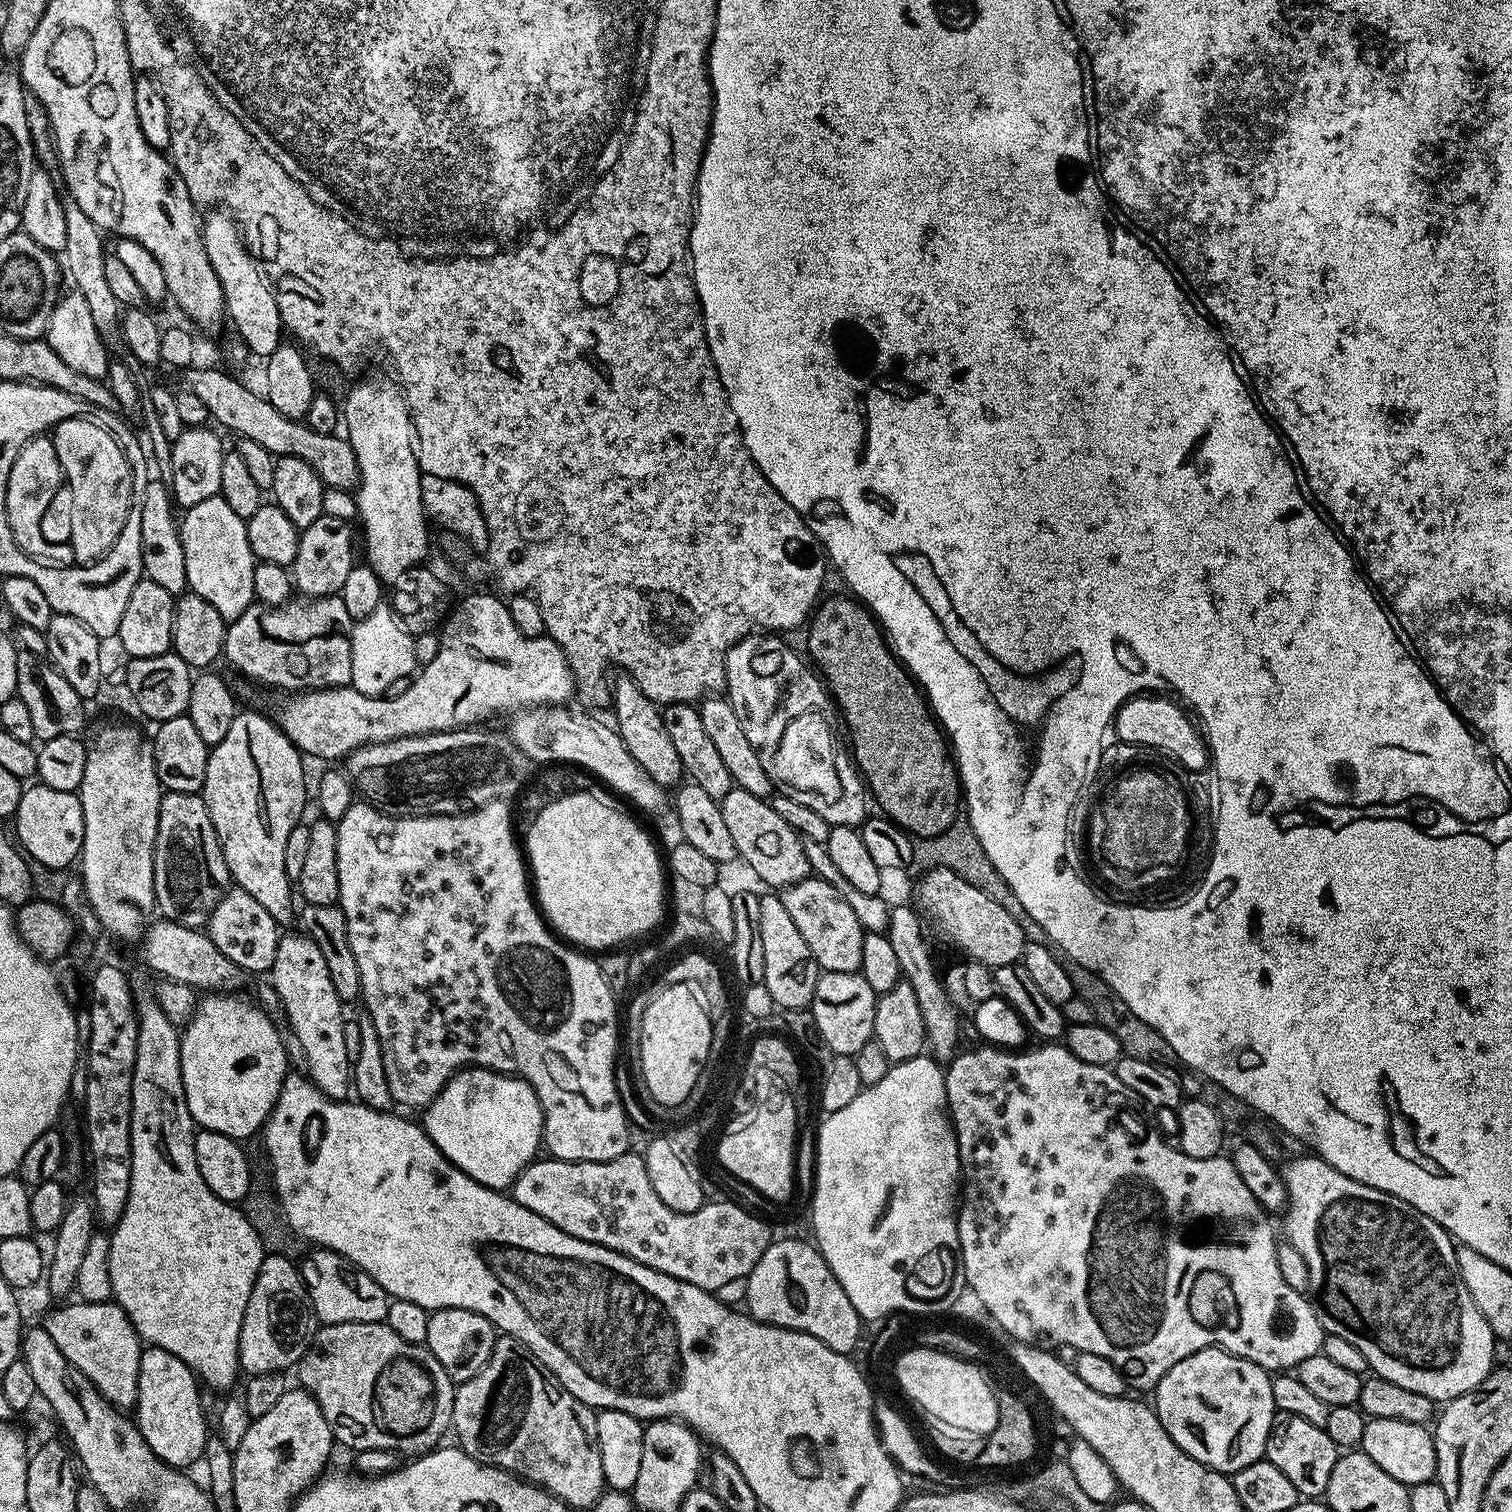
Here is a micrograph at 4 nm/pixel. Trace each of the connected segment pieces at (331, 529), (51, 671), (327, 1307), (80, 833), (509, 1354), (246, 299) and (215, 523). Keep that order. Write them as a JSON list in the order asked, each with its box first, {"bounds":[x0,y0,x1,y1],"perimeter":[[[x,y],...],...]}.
[{"bounds":[290,516,352,597],"perimeter":[[[319,516],[300,533],[298,554],[290,566],[290,575],[301,597],[335,596],[352,572],[352,528],[342,517]]]},{"bounds":[16,650,86,742],"perimeter":[[[20,650],[17,651],[16,661],[18,662],[16,695],[22,698],[22,702],[26,702],[26,707],[30,710],[36,740],[43,742],[59,736],[76,736],[84,724],[86,704],[74,690],[74,686],[70,686],[70,682],[66,682],[66,678],[62,678],[62,674],[58,674],[58,670],[43,656]]]},{"bounds":[299,1250,390,1324],"perimeter":[[[312,1250],[299,1265],[300,1277],[304,1280],[304,1289],[316,1311],[316,1319],[326,1324],[378,1324],[387,1321],[390,1297],[388,1293],[370,1278],[359,1266],[340,1256],[337,1252]]]},{"bounds":[14,782,84,868],"perimeter":[[[39,782],[33,784],[33,788],[25,787],[22,802],[18,802],[18,810],[14,817],[14,836],[19,847],[44,868],[75,865],[80,848],[84,844],[84,815],[79,795],[76,792],[54,790]]]},{"bounds":[452,1335,606,1509],"perimeter":[[[497,1335],[496,1345],[482,1370],[465,1384],[456,1384],[452,1411],[452,1428],[464,1453],[482,1464],[492,1464],[522,1480],[545,1488],[557,1496],[569,1509],[591,1509],[596,1499],[604,1495],[606,1485],[602,1472],[602,1454],[599,1452],[597,1413],[570,1394],[558,1378],[522,1342],[512,1336]]]},{"bounds":[202,210,285,358],"perimeter":[[[212,210],[202,220],[202,235],[206,254],[210,258],[210,266],[214,266],[214,274],[218,274],[218,282],[222,282],[222,294],[227,319],[236,327],[239,343],[249,353],[260,358],[267,358],[278,350],[282,343],[280,332],[285,331],[284,323],[278,310],[276,293],[273,285],[266,279],[261,265],[248,253],[244,244],[241,229],[235,219],[227,211]]]},{"bounds":[179,496,257,622],"perimeter":[[[221,496],[206,498],[206,502],[198,502],[198,506],[187,509],[179,521],[180,541],[182,542],[182,554],[186,558],[186,578],[188,588],[197,592],[218,614],[222,614],[225,622],[237,620],[243,612],[256,600],[254,594],[254,570],[257,566],[257,559],[252,555],[250,542],[248,541],[248,525]]]}]

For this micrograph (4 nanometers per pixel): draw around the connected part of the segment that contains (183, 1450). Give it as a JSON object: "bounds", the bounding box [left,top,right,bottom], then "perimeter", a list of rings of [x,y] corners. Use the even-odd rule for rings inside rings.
{"bounds":[134,1346,210,1470],"perimeter":[[[151,1346],[141,1351],[134,1423],[153,1454],[177,1470],[187,1469],[187,1464],[195,1460],[197,1463],[203,1457],[204,1443],[210,1435],[200,1405],[200,1391],[196,1373],[189,1370],[182,1358]]]}

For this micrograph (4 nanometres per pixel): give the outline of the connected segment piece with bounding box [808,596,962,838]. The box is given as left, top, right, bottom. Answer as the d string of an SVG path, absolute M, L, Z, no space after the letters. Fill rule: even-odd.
M846 596L846 598L830 598L826 602L821 601L811 615L808 627L809 626L808 650L813 660L818 663L821 668L819 668L819 671L825 680L827 689L829 690L833 701L837 704L837 707L841 712L843 721L844 718L846 720L846 724L850 730L850 738L848 737L848 740L853 761L855 762L860 774L863 776L871 795L873 792L879 806L882 808L880 809L881 813L886 815L893 823L896 823L903 828L903 830L918 838L922 836L936 836L938 833L944 832L945 829L953 824L955 818L960 813L962 786L959 782L959 769L953 760L943 729L933 716L927 699L923 696L915 679L909 674L908 670L904 668L899 659L893 654L893 651L887 646L885 637L881 632L876 618L872 616L865 605L862 605L855 599Z

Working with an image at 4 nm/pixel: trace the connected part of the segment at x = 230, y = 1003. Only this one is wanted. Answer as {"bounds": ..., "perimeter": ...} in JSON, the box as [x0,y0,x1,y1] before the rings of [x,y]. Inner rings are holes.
{"bounds":[180,992,289,1141],"perimeter":[[[214,992],[199,997],[195,1012],[192,1013],[187,1024],[183,1025],[180,1032],[180,1066],[182,1068],[182,1086],[186,1094],[186,1106],[190,1110],[193,1121],[201,1129],[209,1128],[218,1134],[226,1134],[232,1140],[247,1141],[247,1136],[252,1136],[263,1129],[268,1115],[272,1113],[272,1107],[276,1105],[276,1099],[280,1097],[280,1091],[284,1085],[284,1077],[289,1075],[288,1056],[284,1053],[284,1044],[280,1041],[280,1032],[276,1024],[271,1020],[269,1013],[255,999],[247,1000],[244,994],[229,994],[226,992]]]}

